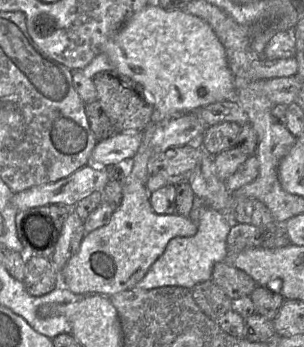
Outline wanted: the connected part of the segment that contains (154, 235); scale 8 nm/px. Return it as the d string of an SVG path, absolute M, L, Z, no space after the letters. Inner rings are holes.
M151 121L143 131L143 141L133 157L133 167L123 187L122 202L113 211L110 222L85 235L78 252L60 271L68 289L73 293L110 297L131 290L164 253L172 238L191 237L197 233L198 225L190 218L177 213L157 214L149 200L145 182L149 177L149 160L153 156L151 140L156 128L162 124Z

